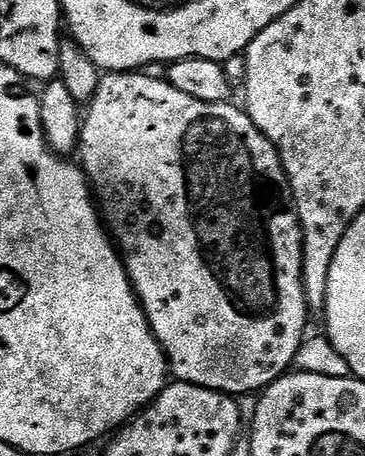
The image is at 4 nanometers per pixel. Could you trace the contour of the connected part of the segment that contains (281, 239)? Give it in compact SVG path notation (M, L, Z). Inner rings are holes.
M142 71L105 72L82 117L78 161L102 214L103 224L110 230L118 252L124 258L124 269L132 281L140 306L148 316L152 333L164 349L171 376L176 381L219 393L256 395L293 368L296 352L306 339L304 328L308 325L310 310L304 294L304 232L300 230L292 188L288 185L288 176L274 143L254 127L239 104L232 104L202 103L202 99L190 99L190 95L182 95L182 91L168 80L150 79Z

